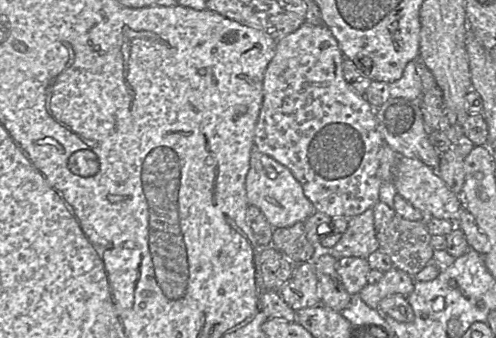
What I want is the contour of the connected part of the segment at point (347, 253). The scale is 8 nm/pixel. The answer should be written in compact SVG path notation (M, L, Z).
M368 209L357 216L349 218L347 229L342 234L340 240L330 250L323 252L328 252L332 257L334 257L337 260L342 259L344 257L360 257L366 259L372 252L378 249L379 249L379 242L377 240L374 227L373 209Z

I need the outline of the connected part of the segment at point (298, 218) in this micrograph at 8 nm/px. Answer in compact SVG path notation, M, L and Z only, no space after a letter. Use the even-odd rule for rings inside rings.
M250 156L250 168L245 180L250 205L259 205L265 209L266 217L272 217L268 222L275 228L292 226L298 222L305 222L309 216L316 212L313 204L305 196L301 183L292 172L276 160L263 163Z

